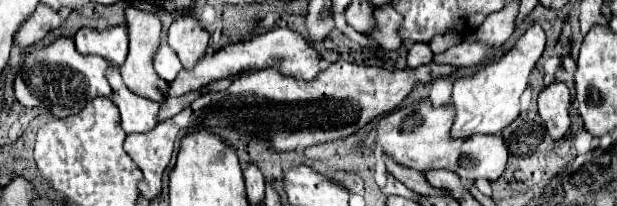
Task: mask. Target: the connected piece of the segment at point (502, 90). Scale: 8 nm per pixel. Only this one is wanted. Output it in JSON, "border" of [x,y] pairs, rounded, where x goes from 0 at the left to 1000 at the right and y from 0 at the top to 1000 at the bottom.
{"border":[[[864,112],[815,277],[802,286],[802,306],[789,306],[773,354],[737,383],[734,519],[741,568],[737,568],[731,655],[744,675],[754,675],[773,646],[802,655],[802,646],[812,646],[822,607],[828,607],[841,568],[844,461],[854,422],[864,316],[880,267],[880,238],[883,238],[883,160],[877,121]]]}

